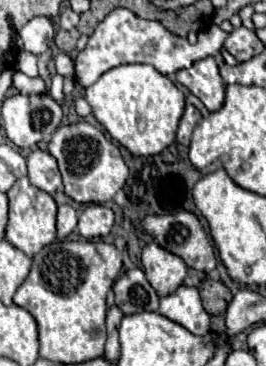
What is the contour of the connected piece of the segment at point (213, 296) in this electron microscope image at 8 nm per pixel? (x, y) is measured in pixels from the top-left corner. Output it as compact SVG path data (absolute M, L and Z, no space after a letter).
M202 280L200 284L200 296L202 296L202 304L206 308L208 314L216 316L216 314L224 314L230 300L232 300L232 294L230 290L224 286L224 282L220 280Z

